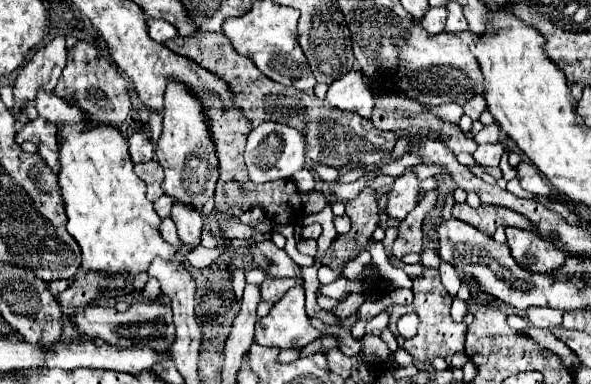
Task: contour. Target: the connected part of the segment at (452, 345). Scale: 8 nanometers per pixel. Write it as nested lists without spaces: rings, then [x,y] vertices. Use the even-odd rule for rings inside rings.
[[[427,268],[425,270],[425,276],[423,278],[415,278],[413,280],[413,294],[415,294],[415,300],[409,304],[409,306],[391,306],[387,308],[391,320],[389,320],[389,330],[395,334],[397,342],[399,342],[399,348],[407,350],[415,360],[433,360],[437,356],[441,358],[451,358],[455,352],[464,351],[466,330],[465,324],[457,324],[451,320],[451,296],[447,294],[447,290],[443,288],[441,280],[439,280],[439,272]],[[409,312],[415,312],[419,316],[419,330],[415,334],[415,338],[411,340],[405,340],[403,336],[399,336],[397,332],[397,326],[395,322],[403,316],[403,314],[409,314]]]

